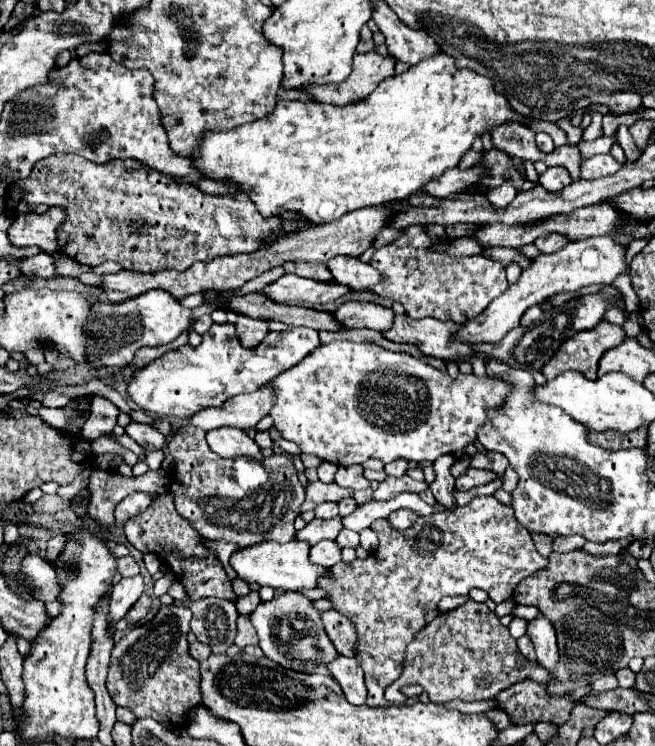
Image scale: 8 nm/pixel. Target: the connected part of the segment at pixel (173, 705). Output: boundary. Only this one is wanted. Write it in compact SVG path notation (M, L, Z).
M162 605L150 623L138 625L128 631L112 649L110 671L108 671L108 691L116 705L130 709L136 717L154 717L156 721L168 725L170 729L186 729L188 727L188 711L200 703L200 663L190 655L188 631L190 631L192 611L188 607L178 605Z

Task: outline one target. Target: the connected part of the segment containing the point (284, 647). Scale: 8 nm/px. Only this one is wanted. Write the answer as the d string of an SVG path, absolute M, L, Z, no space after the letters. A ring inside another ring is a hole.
M284 593L280 597L274 597L272 601L262 601L250 615L252 625L258 631L260 637L260 649L264 651L264 655L272 661L276 661L282 667L292 667L296 671L304 671L304 673L322 673L322 675L330 675L328 671L324 671L324 665L328 661L332 661L332 657L336 657L336 649L332 645L332 641L328 639L328 635L324 633L324 625L320 621L320 613L312 607L312 601L308 601L306 597L302 597L300 593ZM294 615L294 637L276 637L276 625L282 619L290 619Z

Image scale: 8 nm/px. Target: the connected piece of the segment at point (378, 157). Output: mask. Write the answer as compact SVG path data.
M438 53L402 75L384 79L360 103L334 107L324 103L278 101L270 115L254 123L240 125L240 129L228 133L206 133L192 159L210 179L236 181L264 217L290 209L302 213L312 223L328 223L354 209L408 199L430 179L456 167L476 135L504 121L522 121L522 117L512 113L506 97L494 91L492 81L474 71L454 67L452 57Z

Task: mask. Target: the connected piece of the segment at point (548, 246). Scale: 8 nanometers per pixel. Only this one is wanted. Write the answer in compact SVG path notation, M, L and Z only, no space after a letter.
M552 233L552 235L546 235L546 237L540 237L540 239L534 241L534 245L538 247L540 253L554 253L556 249L564 247L566 243L568 243L568 239L562 237L562 235L558 235L558 233Z

